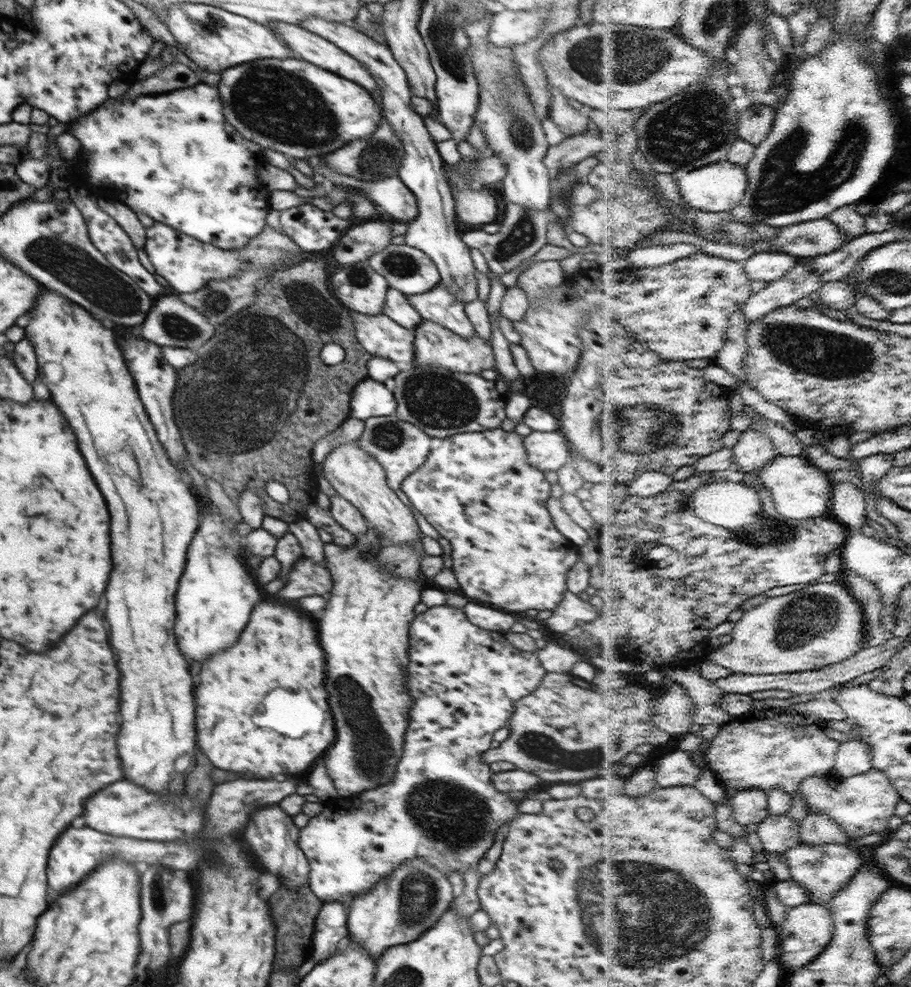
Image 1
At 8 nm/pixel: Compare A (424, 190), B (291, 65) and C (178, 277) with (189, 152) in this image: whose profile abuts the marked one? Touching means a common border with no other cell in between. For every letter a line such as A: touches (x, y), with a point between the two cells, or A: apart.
A: apart
B: touches (233, 125)
C: touches (204, 241)

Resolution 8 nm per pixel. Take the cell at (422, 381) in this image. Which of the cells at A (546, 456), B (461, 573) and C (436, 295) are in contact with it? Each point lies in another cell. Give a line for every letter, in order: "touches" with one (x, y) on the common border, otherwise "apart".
A: apart
B: touches (471, 432)
C: apart

